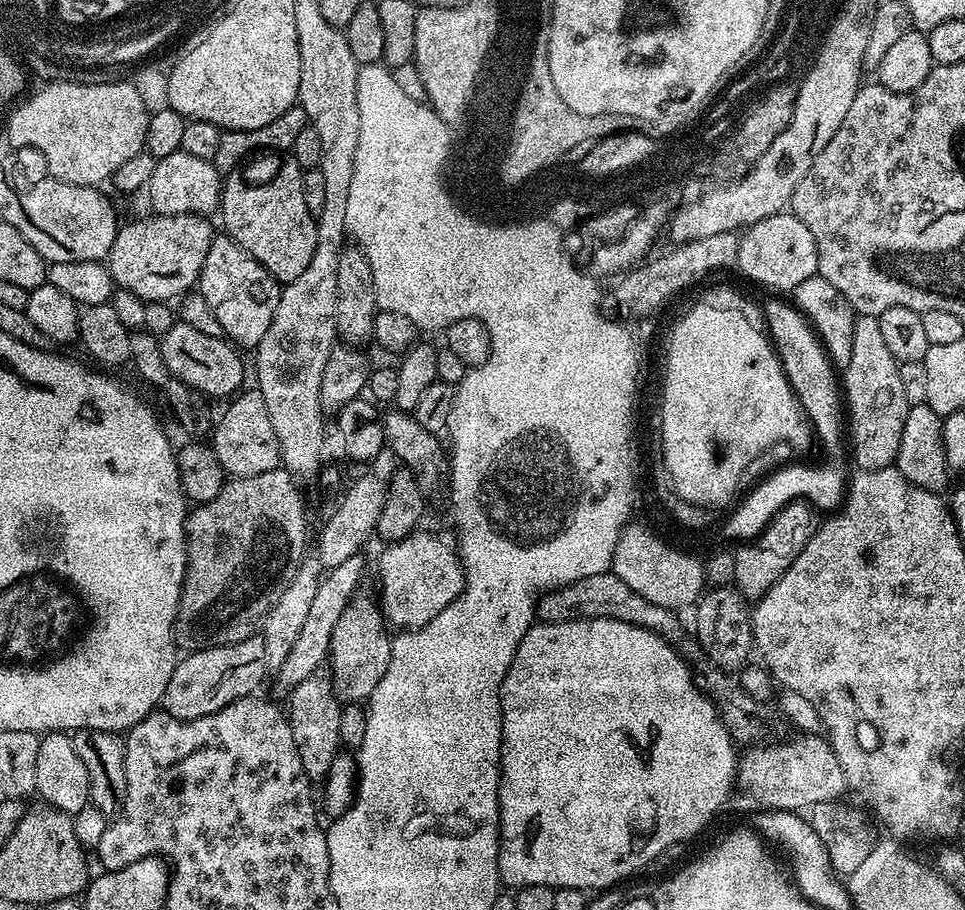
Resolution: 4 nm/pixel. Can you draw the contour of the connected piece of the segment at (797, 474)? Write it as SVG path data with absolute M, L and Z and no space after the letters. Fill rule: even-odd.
M792 464L789 468L780 468L773 476L766 477L744 501L741 499L731 509L733 512L729 514L728 521L722 528L723 535L744 537L751 533L757 537L793 500L806 500L817 510L835 510L843 505L845 491L846 476L840 473L836 464Z

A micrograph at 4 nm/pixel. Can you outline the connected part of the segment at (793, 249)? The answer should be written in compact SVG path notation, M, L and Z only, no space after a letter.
M785 210L762 222L754 222L743 229L740 236L736 268L764 288L777 288L777 293L788 294L806 278L817 275L818 250L814 246L814 234L806 230L800 219Z

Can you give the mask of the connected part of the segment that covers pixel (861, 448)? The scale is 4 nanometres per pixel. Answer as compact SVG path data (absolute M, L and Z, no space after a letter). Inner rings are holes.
M879 316L856 317L850 362L842 369L842 396L846 401L846 420L848 416L852 423L855 467L860 470L893 467L910 405L902 391L900 364L886 347Z

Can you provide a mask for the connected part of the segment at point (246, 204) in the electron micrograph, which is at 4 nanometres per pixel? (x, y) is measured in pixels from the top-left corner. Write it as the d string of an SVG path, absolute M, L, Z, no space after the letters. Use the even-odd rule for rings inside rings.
M285 158L265 184L247 184L237 174L229 175L222 184L218 212L224 215L223 231L281 285L298 278L314 258L316 218L306 206L304 174L297 160Z

